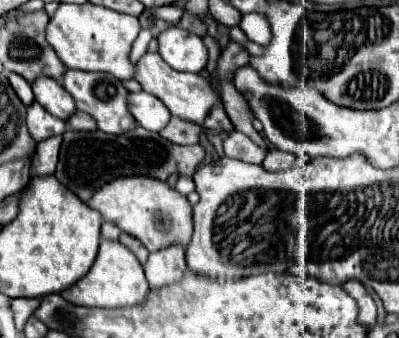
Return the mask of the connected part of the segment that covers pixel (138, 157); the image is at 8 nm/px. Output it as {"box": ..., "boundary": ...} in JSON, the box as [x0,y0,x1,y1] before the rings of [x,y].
{"box":[54,127,204,201],"boundary":[[[138,127],[122,135],[108,135],[104,131],[64,131],[64,141],[60,147],[58,171],[54,177],[66,187],[72,189],[82,201],[88,201],[98,187],[104,187],[108,179],[104,177],[130,177],[146,175],[160,181],[166,181],[172,173],[180,177],[192,177],[198,165],[202,163],[204,149],[200,145],[174,145],[172,141],[162,139],[158,133]]]}

